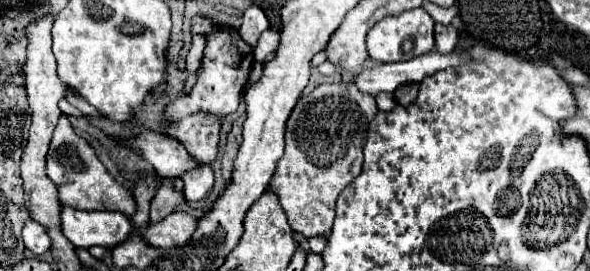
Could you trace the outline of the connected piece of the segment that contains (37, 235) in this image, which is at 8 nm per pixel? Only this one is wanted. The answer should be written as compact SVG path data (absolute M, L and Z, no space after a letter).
M28 219L28 221L24 223L22 239L24 239L26 249L30 249L34 255L44 255L44 253L50 251L50 247L52 247L52 239L50 239L46 227L40 225L40 223L34 221L34 219Z

